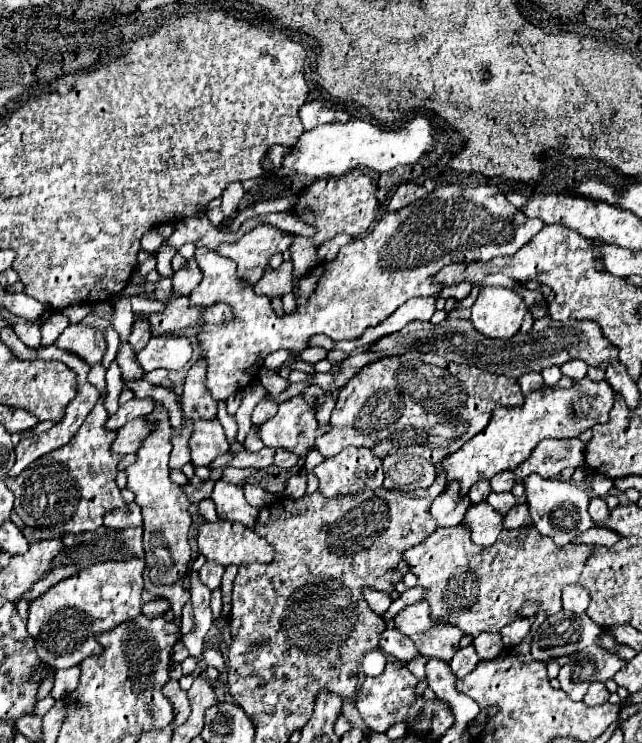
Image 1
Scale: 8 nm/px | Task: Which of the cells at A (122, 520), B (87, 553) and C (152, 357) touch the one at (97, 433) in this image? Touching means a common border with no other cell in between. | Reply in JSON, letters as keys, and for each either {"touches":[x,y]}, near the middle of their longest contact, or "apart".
{"A":{"touches":[110,511]},"B":{"touches":[83,532]},"C":"apart"}

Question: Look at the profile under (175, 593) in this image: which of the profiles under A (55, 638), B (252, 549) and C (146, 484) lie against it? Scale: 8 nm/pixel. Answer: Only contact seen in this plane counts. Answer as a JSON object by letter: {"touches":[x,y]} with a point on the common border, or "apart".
{"A":{"touches":[143,576]},"B":"apart","C":{"touches":[156,583]}}

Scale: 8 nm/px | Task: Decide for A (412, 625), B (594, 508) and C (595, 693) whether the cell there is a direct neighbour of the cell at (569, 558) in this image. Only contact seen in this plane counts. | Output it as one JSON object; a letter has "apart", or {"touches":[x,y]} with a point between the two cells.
{"A":{"touches":[442,621]},"B":"apart","C":"apart"}

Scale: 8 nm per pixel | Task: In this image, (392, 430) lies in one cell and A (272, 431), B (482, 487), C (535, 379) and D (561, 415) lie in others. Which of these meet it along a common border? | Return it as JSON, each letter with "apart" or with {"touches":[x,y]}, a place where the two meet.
{"A":{"touches":[322,435]},"B":"apart","C":{"touches":[519,387]},"D":{"touches":[486,425]}}

